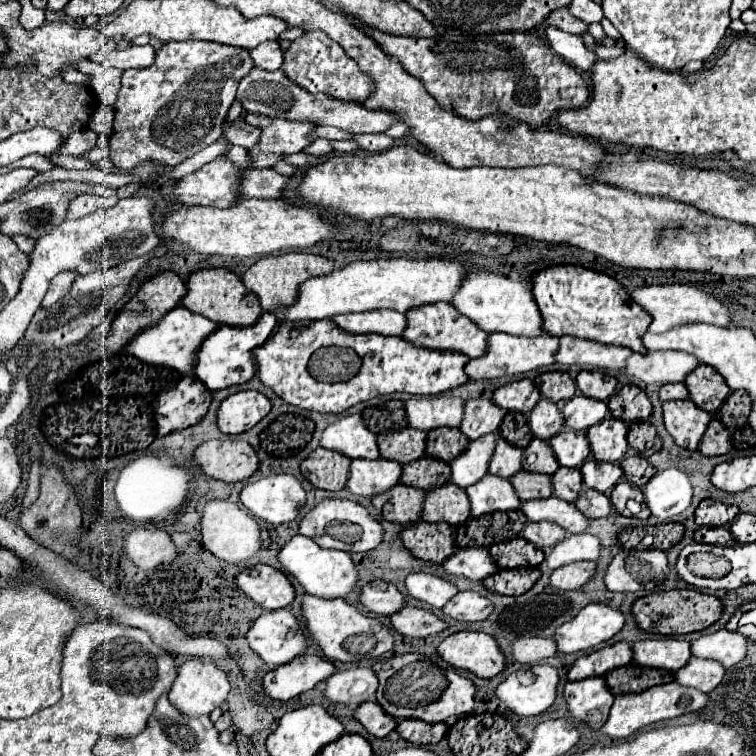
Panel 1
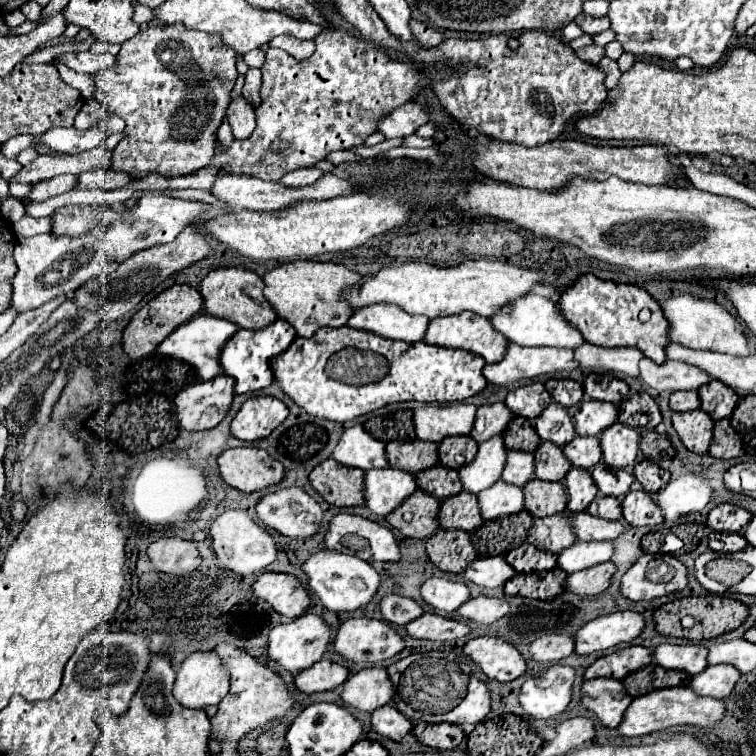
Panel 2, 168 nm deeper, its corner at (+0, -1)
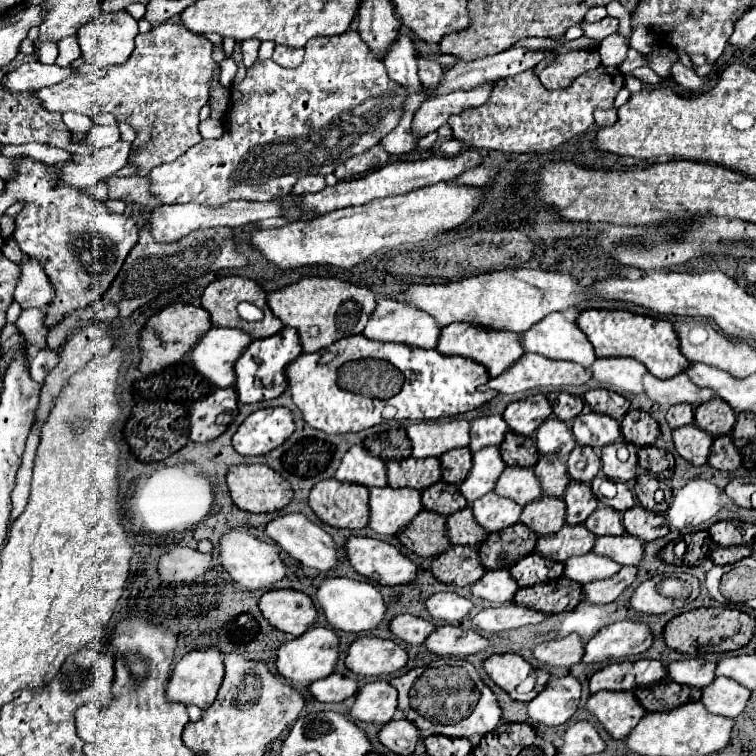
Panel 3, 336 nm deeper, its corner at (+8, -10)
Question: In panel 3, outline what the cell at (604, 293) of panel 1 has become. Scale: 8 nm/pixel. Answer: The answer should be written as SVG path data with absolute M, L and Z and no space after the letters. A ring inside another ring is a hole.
M588 309L580 313L578 325L594 345L596 357L632 357L644 363L646 369L654 373L658 379L670 379L686 371L686 367L690 367L690 361L680 353L680 341L670 321L632 315L628 311Z

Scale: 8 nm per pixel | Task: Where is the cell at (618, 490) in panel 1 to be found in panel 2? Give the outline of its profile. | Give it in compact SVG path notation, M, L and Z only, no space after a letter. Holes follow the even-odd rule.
M630 490L622 500L622 510L630 526L658 526L664 520L662 512L644 490Z

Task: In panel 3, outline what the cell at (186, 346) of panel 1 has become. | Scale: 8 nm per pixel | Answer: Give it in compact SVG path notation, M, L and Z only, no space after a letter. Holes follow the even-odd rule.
M212 327L192 349L192 365L216 387L232 387L234 363L254 341L242 329Z

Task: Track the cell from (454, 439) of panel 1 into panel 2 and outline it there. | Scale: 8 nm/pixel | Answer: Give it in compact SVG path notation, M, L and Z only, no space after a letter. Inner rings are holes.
M470 436L444 438L438 446L440 464L454 468L454 470L460 470L464 464L472 462L472 458L476 456L476 450L478 450L478 444Z

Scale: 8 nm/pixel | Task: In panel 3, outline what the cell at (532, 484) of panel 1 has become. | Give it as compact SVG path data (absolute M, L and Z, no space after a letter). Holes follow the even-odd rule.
M542 497L524 507L520 521L538 535L554 535L566 523L566 505L556 497Z

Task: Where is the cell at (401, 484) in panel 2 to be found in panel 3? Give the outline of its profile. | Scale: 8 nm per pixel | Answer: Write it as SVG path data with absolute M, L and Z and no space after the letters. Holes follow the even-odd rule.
M370 489L370 523L378 535L396 537L422 511L420 491L416 489Z

